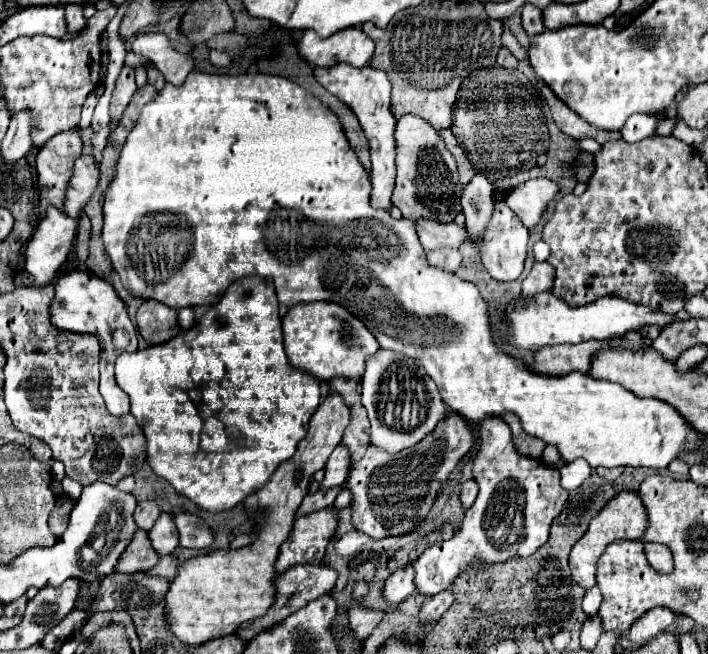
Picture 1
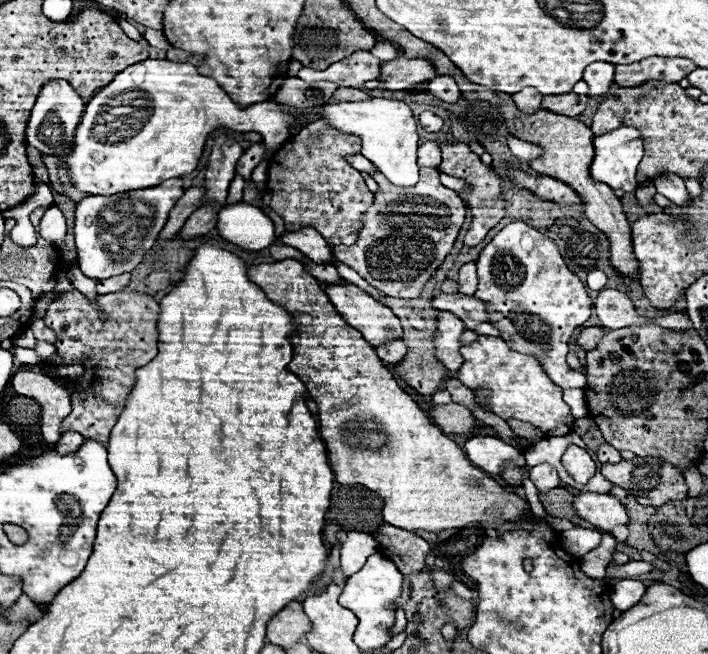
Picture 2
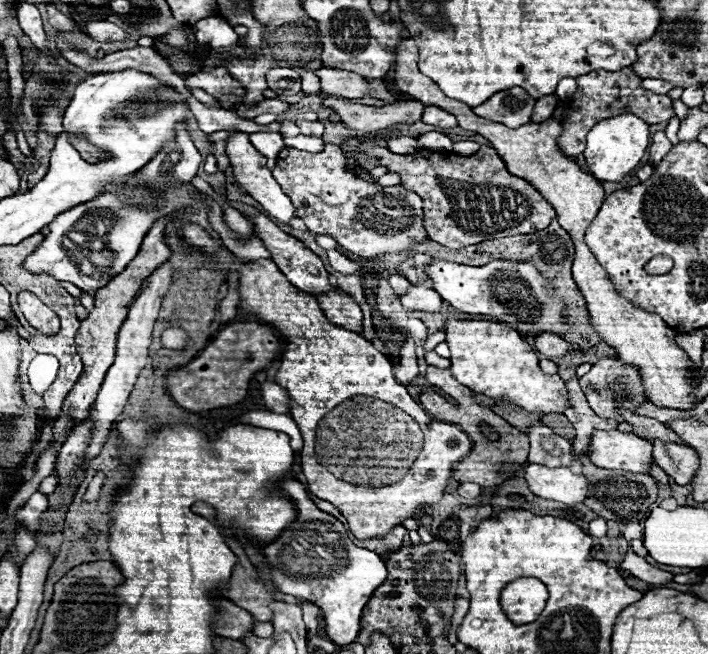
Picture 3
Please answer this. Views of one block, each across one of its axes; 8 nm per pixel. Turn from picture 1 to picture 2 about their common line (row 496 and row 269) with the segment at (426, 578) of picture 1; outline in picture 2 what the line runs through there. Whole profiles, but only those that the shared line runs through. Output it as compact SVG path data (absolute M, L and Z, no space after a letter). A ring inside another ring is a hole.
M512 222L482 248L476 260L476 268L478 268L478 290L474 292L474 296L486 302L486 308L490 312L488 322L500 330L500 338L512 350L536 356L544 366L546 374L550 376L550 380L560 388L584 388L586 376L572 370L566 364L566 354L572 334L592 314L592 300L580 278L566 268L556 244L550 238L542 236L538 230L530 228L528 224Z

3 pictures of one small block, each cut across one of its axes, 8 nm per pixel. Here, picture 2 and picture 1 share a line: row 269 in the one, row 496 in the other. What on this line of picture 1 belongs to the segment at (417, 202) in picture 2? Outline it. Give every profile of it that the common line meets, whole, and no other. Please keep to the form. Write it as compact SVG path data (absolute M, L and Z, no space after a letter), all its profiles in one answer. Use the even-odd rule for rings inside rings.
M446 414L446 420L438 422L438 428L416 446L398 454L388 454L380 448L368 446L362 460L352 462L346 488L352 492L352 524L358 532L368 534L372 540L384 540L390 536L404 536L416 530L416 524L424 520L436 502L442 484L450 472L474 446L474 436L468 420L460 414Z

